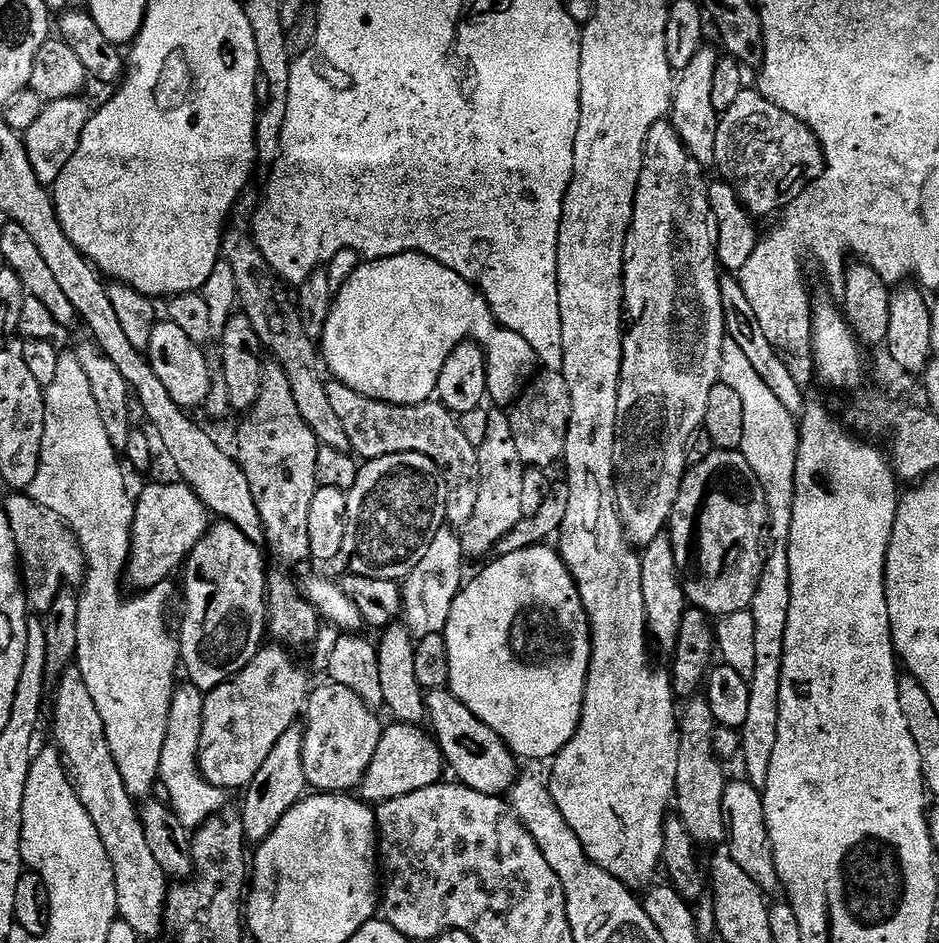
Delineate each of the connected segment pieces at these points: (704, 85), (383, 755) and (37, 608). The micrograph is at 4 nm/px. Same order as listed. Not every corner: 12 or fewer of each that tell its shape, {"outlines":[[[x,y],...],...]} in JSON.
{"outlines":[[[718,52],[678,74],[670,122],[701,168],[716,163]],[[392,722],[358,789],[375,806],[441,783],[435,735]],[[30,494],[2,510],[16,539],[28,607],[46,614],[83,585],[82,546]]]}

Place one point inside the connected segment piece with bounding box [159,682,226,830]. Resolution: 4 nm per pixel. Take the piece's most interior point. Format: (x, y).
(191, 796)

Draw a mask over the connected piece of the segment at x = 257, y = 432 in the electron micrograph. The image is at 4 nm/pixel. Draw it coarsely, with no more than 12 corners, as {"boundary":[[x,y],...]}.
{"boundary":[[265,363],[234,452],[267,547],[310,556],[322,445]]}

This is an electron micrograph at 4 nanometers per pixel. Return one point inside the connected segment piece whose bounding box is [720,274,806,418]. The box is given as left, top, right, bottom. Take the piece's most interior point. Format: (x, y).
(740, 323)

